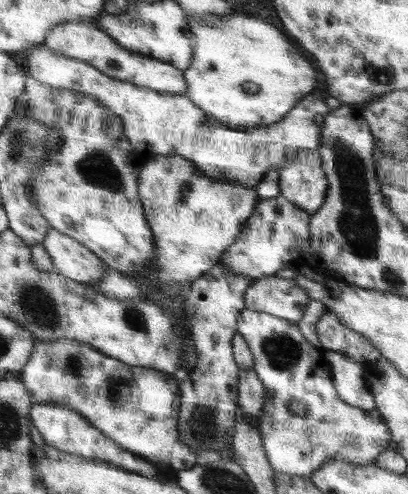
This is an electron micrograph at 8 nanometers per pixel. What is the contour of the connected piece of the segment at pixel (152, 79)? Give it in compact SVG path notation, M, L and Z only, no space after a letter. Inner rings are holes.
M75 20L59 24L47 33L45 45L53 51L72 59L83 60L103 72L110 78L121 80L153 91L167 91L173 94L184 94L187 82L184 80L184 71L161 60L154 60L151 56L136 54L131 49L119 45L103 29L99 29L97 21Z

